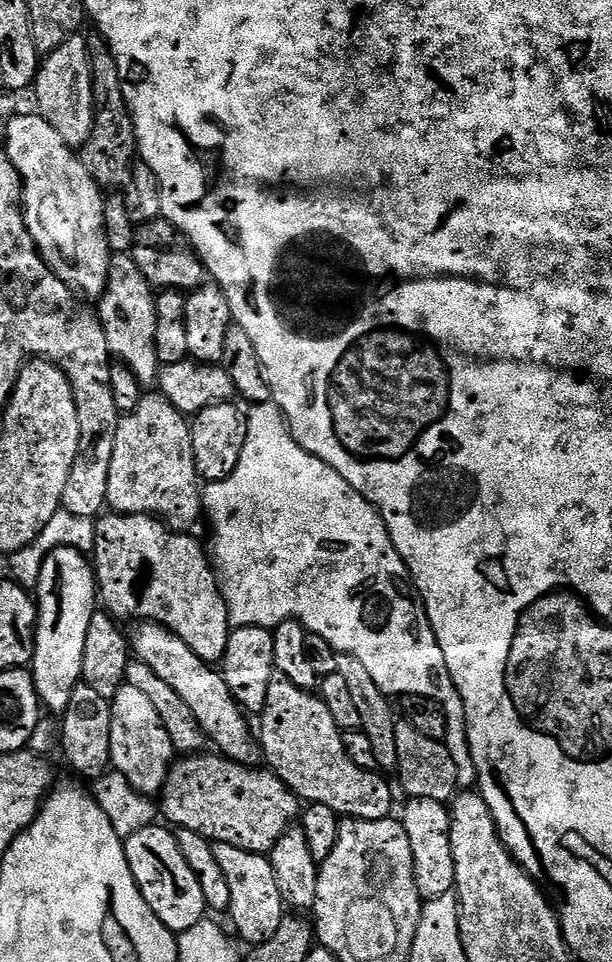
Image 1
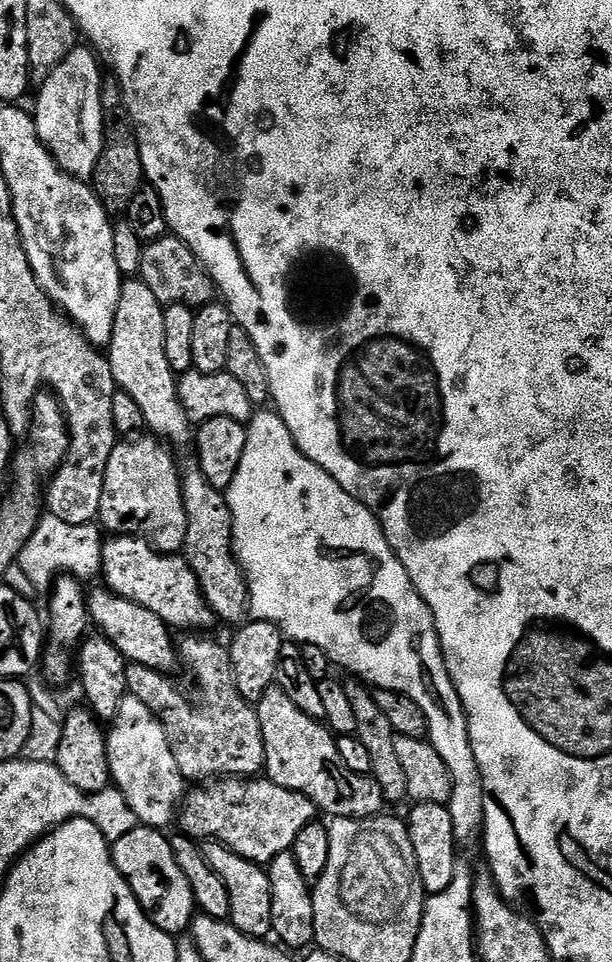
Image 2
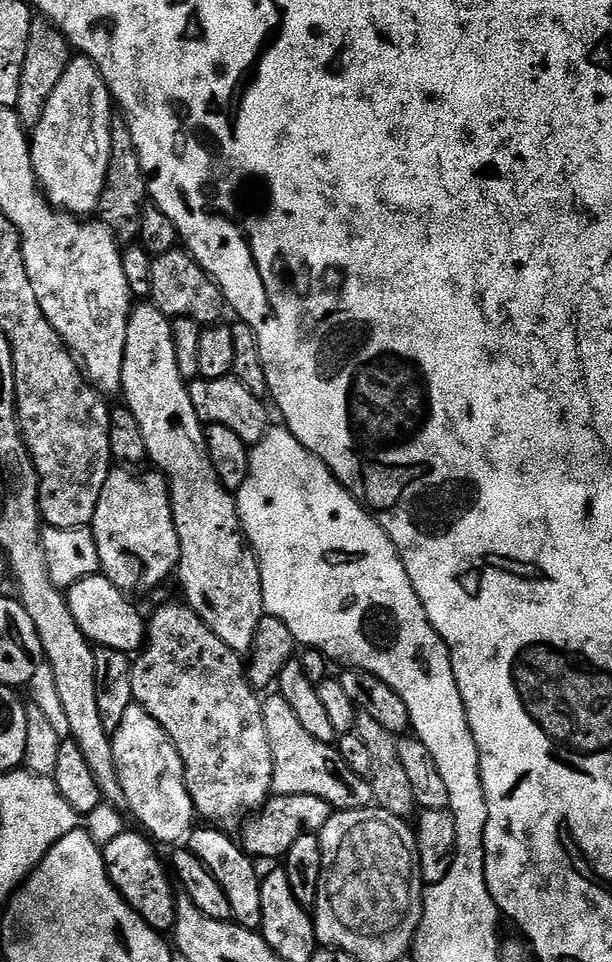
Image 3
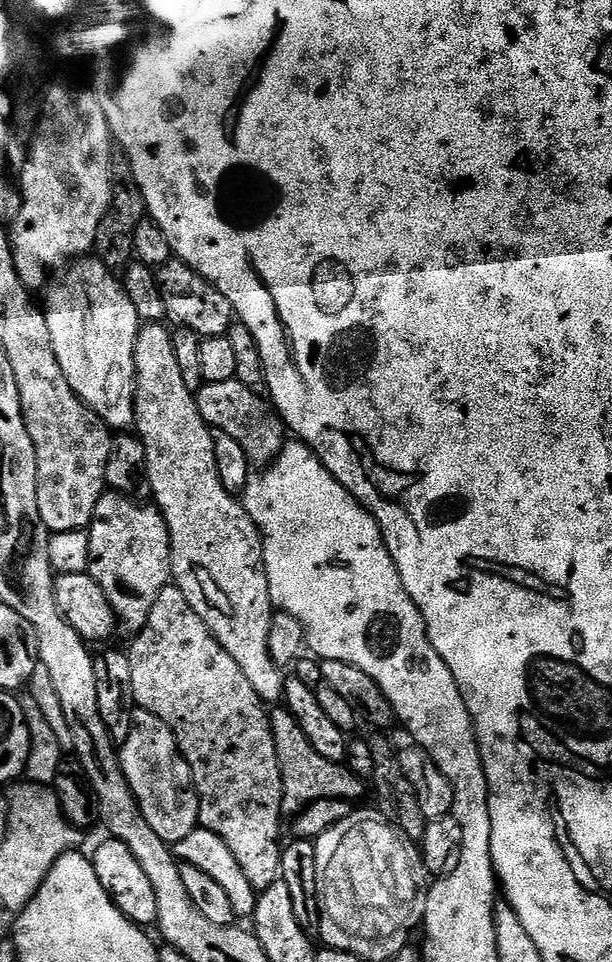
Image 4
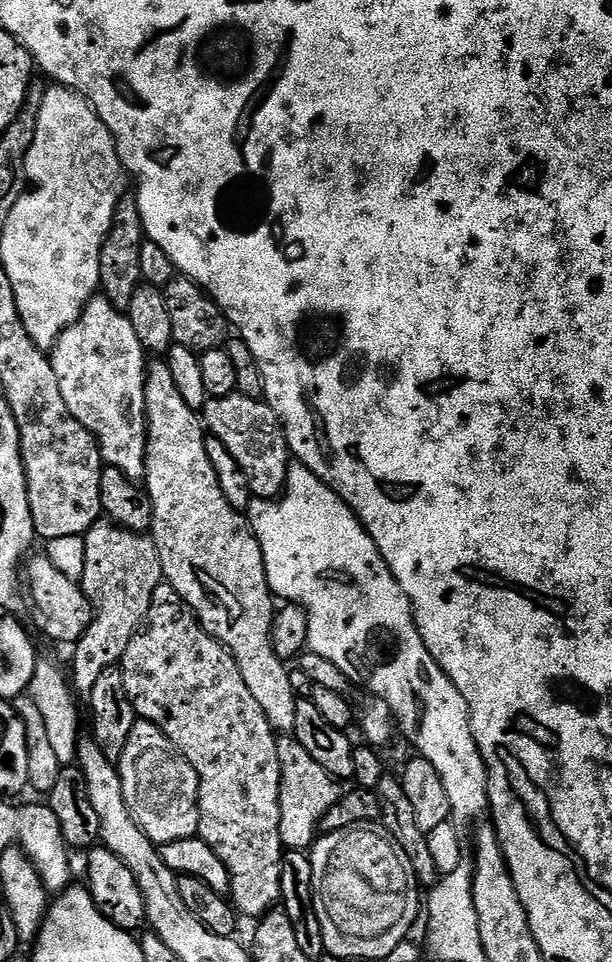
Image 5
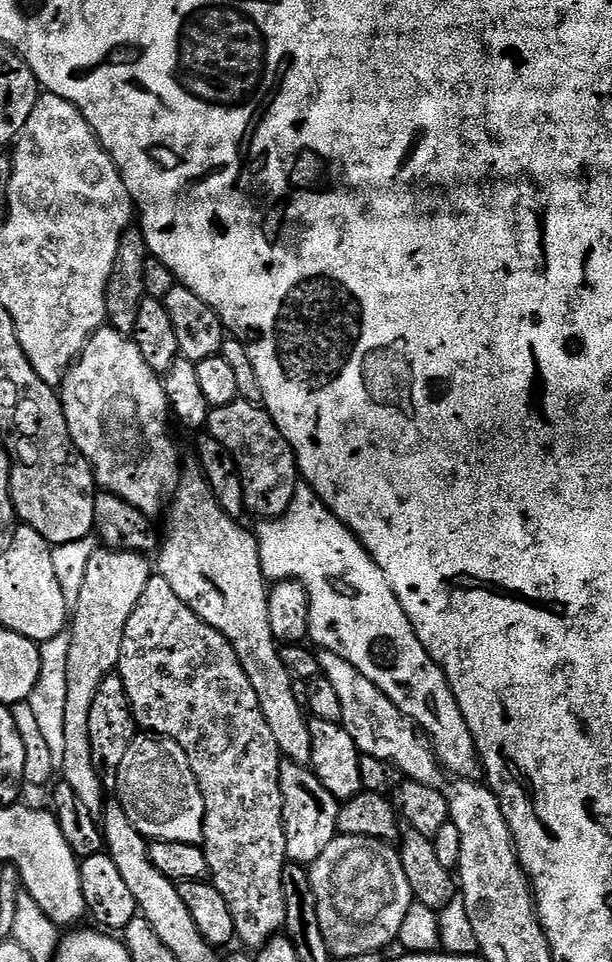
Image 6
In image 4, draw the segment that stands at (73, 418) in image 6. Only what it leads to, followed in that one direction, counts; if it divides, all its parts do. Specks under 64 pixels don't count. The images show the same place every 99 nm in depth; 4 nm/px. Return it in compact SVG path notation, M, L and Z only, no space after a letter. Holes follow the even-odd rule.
M98 258L77 259L64 274L64 280L47 289L48 308L44 312L54 358L70 390L102 424L112 430L131 429L136 422L134 346L142 327L138 310L126 298L113 269Z

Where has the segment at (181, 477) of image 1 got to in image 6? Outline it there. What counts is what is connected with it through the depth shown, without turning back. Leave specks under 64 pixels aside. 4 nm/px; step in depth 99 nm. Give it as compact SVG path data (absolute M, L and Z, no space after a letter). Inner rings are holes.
M97 547L90 554L90 563L86 565L86 582L82 582L82 590L74 600L74 611L70 616L70 631L67 633L68 653L66 654L66 702L62 714L62 762L58 765L59 775L63 783L78 794L78 802L96 814L106 803L104 796L105 781L92 764L90 750L90 706L94 703L94 694L98 694L98 686L108 676L117 671L122 642L126 634L126 622L130 622L130 614L134 614L134 606L138 606L138 598L142 590L146 590L146 582L154 575L154 568L148 565L149 557L138 552L125 552L119 548Z

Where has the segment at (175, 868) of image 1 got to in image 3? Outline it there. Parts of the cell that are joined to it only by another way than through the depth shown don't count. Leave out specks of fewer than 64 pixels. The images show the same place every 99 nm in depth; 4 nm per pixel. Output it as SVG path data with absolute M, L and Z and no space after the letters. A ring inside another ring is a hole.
M125 830L115 836L109 844L103 845L104 865L112 885L120 892L120 897L137 912L155 932L168 934L175 926L177 889L169 869L160 861L156 853L157 845L147 835L139 831Z

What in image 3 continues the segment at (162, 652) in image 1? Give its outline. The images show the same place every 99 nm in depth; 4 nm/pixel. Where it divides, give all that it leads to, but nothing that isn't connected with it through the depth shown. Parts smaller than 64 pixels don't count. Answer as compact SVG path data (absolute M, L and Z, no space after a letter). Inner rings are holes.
M102 574L82 578L82 582L74 582L66 590L66 599L70 606L70 614L74 614L74 622L78 622L78 630L93 645L136 654L146 644L146 620L131 604L129 597L110 578Z

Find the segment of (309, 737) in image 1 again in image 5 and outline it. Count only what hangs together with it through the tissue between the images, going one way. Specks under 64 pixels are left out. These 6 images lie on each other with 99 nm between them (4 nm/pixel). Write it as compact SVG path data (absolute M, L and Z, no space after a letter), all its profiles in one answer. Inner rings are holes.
M281 735L276 749L280 763L280 843L288 850L308 850L317 839L326 810L340 801L342 784L306 754L306 746L302 746L295 735Z

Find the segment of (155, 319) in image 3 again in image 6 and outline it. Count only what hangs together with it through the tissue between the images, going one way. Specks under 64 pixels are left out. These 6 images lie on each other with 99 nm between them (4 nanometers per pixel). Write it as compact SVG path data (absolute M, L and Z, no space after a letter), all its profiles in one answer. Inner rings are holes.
M199 470L193 472L185 471L179 477L178 483L175 485L174 491L170 496L168 508L168 521L164 524L164 540L159 541L158 553L160 552L160 568L158 564L158 575L166 578L166 582L170 582L170 590L174 590L174 594L178 594L178 598L182 598L182 602L186 602L186 606L190 606L190 610L194 610L194 614L198 614L198 618L205 620L214 630L218 630L230 642L230 646L234 650L234 654L238 654L238 658L242 662L242 666L246 670L246 674L250 678L250 686L254 686L254 694L258 694L258 702L262 714L266 718L266 726L270 726L270 734L274 734L274 742L280 747L281 757L287 758L293 764L302 764L305 766L312 763L312 751L310 750L310 730L308 729L309 717L306 715L305 709L302 707L302 700L292 693L292 684L294 678L286 670L286 666L282 666L282 660L278 651L278 645L274 634L270 630L270 614L268 613L268 589L269 581L264 578L264 571L260 565L260 547L256 541L255 535L251 531L248 532L240 525L241 521L237 517L226 514L226 510L222 510L220 503L214 498L214 494L210 490L210 486L204 481L204 473Z

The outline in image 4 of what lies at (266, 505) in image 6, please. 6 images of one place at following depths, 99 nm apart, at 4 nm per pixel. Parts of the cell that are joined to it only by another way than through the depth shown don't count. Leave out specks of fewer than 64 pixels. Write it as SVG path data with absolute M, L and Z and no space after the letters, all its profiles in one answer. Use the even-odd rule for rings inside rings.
M237 379L204 384L200 391L195 393L196 405L209 428L234 438L234 442L242 446L248 456L249 465L252 466L271 464L286 443L286 425L280 419L280 413L274 410L273 405L263 395L260 397L260 394Z

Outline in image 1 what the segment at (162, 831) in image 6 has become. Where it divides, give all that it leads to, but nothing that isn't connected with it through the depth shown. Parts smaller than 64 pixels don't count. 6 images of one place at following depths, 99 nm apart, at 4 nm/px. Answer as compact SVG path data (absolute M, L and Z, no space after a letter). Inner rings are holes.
M127 682L120 687L112 699L112 721L110 722L110 754L112 768L134 786L143 796L159 797L164 791L168 771L174 763L174 749L170 734L166 734L166 725L161 709L156 708L152 696L142 694L142 690L130 686Z

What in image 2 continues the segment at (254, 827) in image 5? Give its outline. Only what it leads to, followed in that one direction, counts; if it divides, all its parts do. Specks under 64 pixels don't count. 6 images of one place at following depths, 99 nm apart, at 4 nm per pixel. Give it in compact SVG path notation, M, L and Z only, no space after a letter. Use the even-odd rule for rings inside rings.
M202 634L185 636L188 637L184 641L179 641L178 656L200 684L203 693L200 708L191 704L167 680L169 677L165 673L141 664L129 664L126 670L128 695L150 706L152 713L162 722L170 750L174 750L174 762L178 762L178 770L185 781L255 777L264 766L264 739L255 707L238 693L228 648L202 637L205 636Z

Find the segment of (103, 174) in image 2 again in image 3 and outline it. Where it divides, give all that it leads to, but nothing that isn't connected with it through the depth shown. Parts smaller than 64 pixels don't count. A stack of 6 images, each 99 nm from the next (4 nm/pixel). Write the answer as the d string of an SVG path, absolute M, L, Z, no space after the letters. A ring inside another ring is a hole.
M116 118L112 121L112 141L110 142L110 166L102 190L98 209L99 223L103 224L117 241L132 242L137 239L140 230L140 216L149 203L148 181L138 162L136 147L128 129L128 121Z

